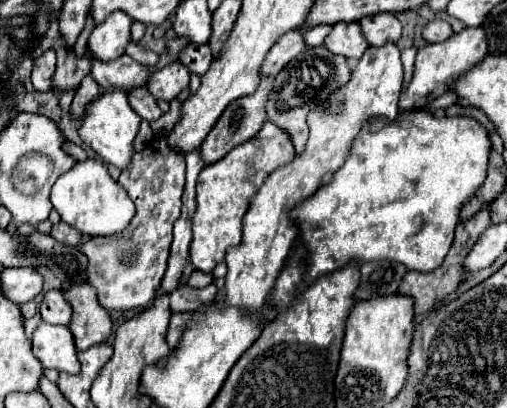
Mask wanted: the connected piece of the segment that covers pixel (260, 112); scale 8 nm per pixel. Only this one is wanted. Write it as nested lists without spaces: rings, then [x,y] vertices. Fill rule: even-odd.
[[[264,77],[260,81],[260,87],[256,89],[256,93],[240,97],[240,99],[232,101],[232,105],[228,105],[228,109],[222,113],[220,121],[216,121],[214,129],[206,135],[206,141],[202,141],[202,145],[200,145],[200,153],[206,163],[216,163],[228,151],[232,151],[236,145],[246,143],[262,129],[262,125],[266,121],[266,101],[268,101],[268,95],[272,93],[272,89],[274,89],[274,77]]]

